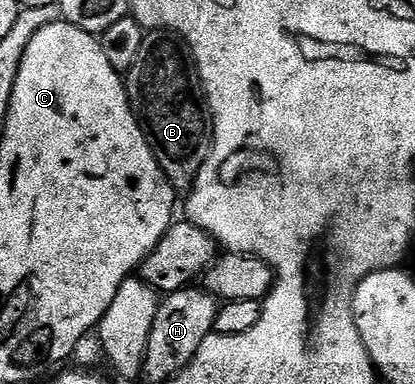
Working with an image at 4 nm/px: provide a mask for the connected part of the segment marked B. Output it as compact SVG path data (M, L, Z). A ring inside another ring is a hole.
M147 30L141 40L141 49L137 51L137 60L133 60L131 67L125 71L125 85L133 116L157 164L176 191L190 191L201 164L211 150L213 115L207 109L207 93L203 91L203 84L199 81L199 71L195 69L195 60L191 57L191 49L186 40L173 30Z

